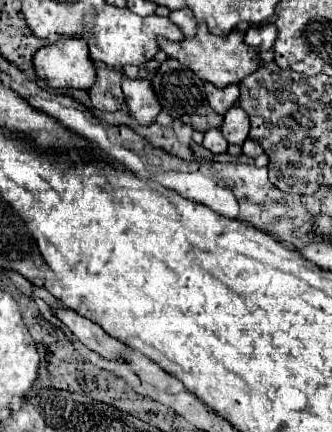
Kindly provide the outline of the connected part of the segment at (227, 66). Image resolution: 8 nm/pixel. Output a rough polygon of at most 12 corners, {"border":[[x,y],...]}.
{"border":[[233,29],[159,39],[167,57],[223,89],[261,67],[259,51]]}

